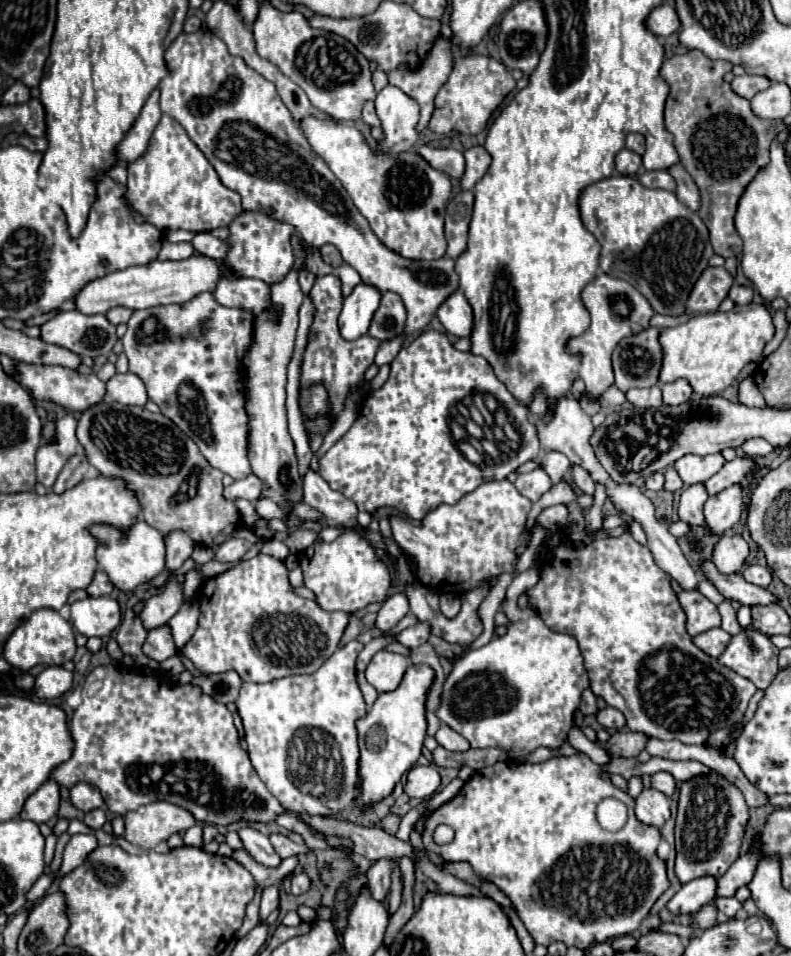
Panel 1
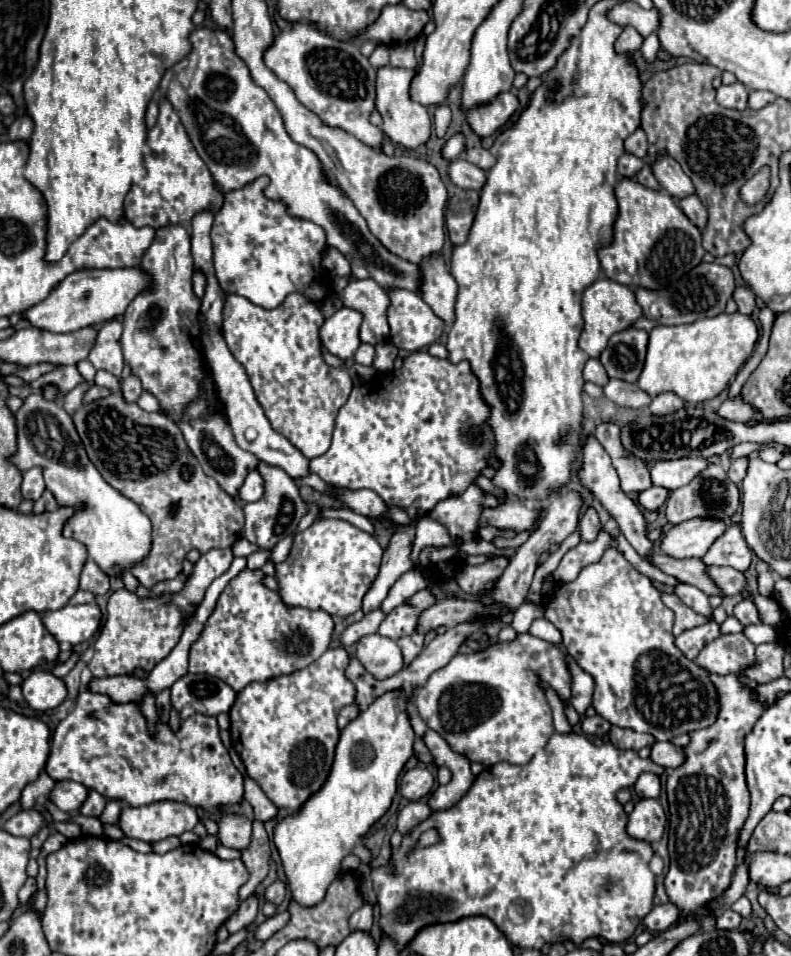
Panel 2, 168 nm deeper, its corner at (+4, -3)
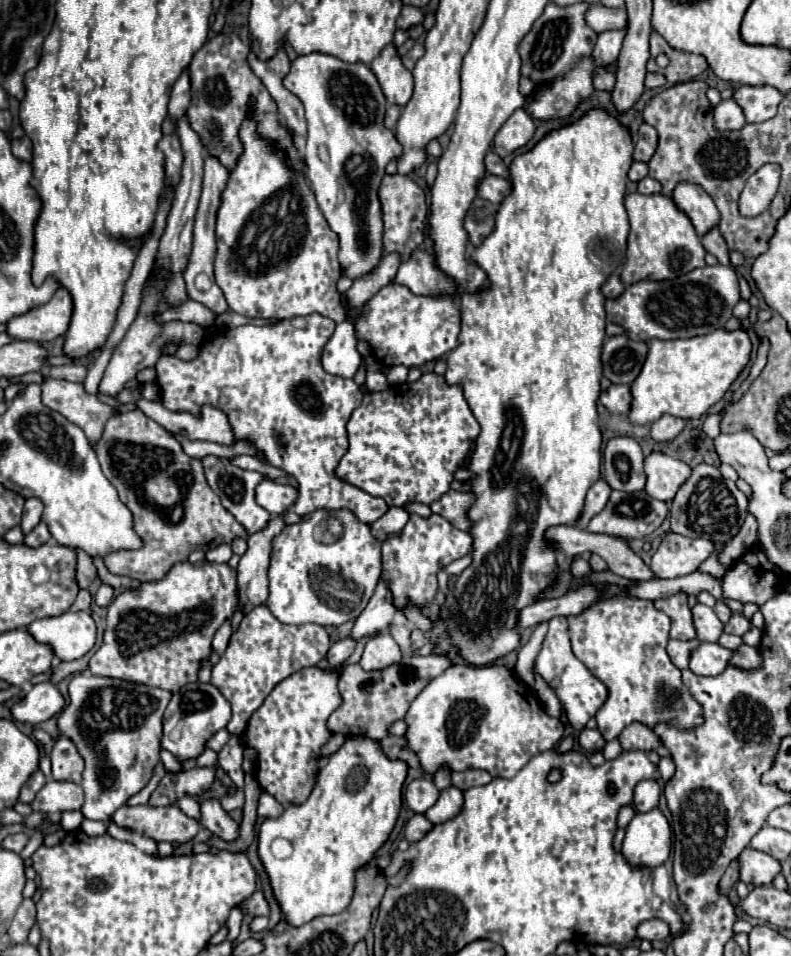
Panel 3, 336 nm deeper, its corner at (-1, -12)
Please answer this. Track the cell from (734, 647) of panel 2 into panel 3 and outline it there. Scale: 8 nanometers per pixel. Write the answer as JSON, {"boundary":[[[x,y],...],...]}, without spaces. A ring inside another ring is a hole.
{"boundary":[[[701,643],[693,653],[689,661],[689,669],[695,675],[721,675],[729,663],[731,663],[733,651],[727,651],[725,647],[719,647],[719,643]]]}

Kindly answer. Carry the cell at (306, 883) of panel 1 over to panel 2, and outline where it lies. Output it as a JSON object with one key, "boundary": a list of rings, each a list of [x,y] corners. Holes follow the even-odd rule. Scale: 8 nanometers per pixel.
{"boundary":[[[274,882],[264,890],[264,900],[272,902],[272,904],[280,904],[284,900],[286,894],[286,884],[284,882]]]}

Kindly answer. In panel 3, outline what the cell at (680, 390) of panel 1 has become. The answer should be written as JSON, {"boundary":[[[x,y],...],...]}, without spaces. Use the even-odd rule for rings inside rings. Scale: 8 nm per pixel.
{"boundary":[[[663,415],[651,425],[651,437],[655,441],[669,441],[669,439],[677,437],[683,431],[683,427],[685,427],[685,421],[681,417]]]}

